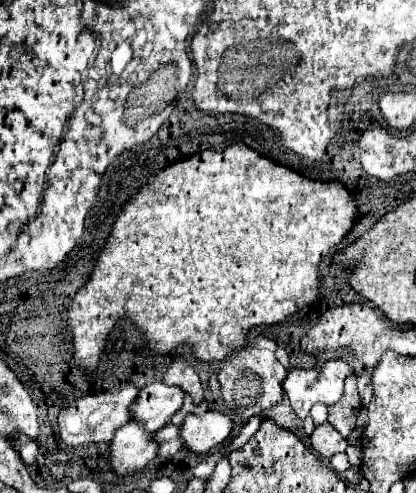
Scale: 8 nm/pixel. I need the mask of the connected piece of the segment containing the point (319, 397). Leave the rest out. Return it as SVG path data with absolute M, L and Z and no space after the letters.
M327 359L323 365L313 367L313 369L289 369L287 377L281 381L281 387L285 389L297 417L305 419L309 415L309 409L315 403L323 403L323 405L331 405L333 401L339 401L343 395L343 381L347 375L353 375L355 369L345 361L345 359Z

